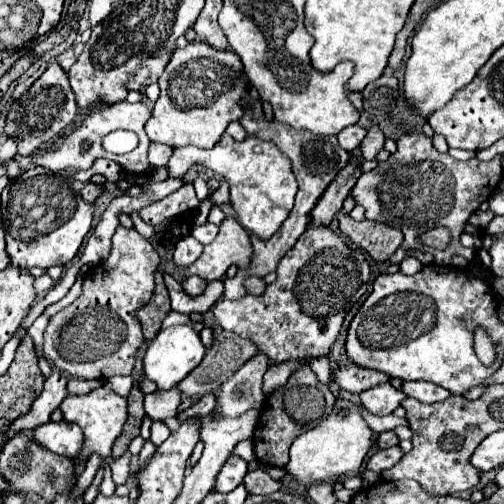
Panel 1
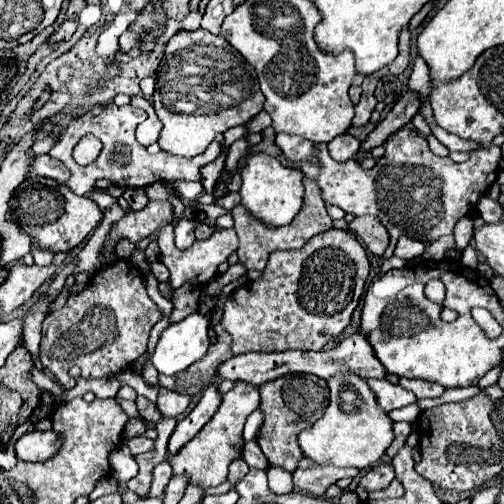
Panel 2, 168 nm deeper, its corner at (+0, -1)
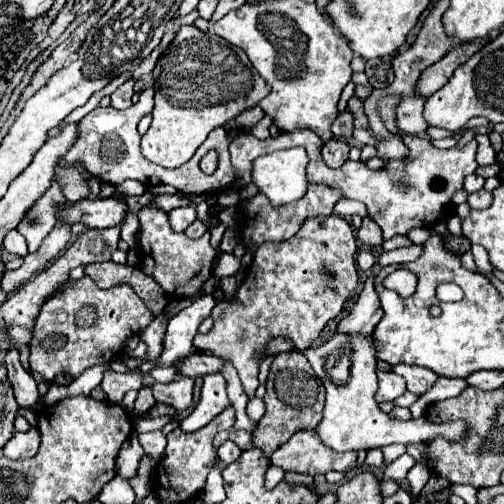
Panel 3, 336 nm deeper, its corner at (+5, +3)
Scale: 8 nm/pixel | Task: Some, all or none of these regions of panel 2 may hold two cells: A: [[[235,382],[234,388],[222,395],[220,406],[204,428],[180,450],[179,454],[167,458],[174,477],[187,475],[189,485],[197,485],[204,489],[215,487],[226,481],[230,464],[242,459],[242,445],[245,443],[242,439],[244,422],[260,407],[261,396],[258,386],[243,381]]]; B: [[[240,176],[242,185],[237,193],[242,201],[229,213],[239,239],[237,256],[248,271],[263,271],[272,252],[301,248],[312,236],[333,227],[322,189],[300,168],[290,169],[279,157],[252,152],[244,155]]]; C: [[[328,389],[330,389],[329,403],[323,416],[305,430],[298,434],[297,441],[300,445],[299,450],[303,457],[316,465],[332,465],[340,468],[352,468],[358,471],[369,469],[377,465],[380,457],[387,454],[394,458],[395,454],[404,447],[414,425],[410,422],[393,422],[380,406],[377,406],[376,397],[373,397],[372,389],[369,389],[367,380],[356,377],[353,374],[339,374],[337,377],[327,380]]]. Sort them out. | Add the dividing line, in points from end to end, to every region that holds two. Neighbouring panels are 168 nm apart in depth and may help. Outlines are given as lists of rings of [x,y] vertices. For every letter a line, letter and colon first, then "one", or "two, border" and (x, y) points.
A: one
B: two, border (304, 174), (301, 206), (286, 225), (269, 228), (239, 204)
C: two, border (393, 422), (391, 426), (393, 436), (385, 453)

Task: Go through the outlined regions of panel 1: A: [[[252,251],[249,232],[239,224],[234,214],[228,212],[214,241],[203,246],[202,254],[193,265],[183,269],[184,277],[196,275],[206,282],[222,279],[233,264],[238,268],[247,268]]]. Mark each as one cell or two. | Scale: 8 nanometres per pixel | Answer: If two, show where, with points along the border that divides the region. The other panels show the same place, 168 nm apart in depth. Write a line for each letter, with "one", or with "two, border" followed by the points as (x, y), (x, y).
A: one

